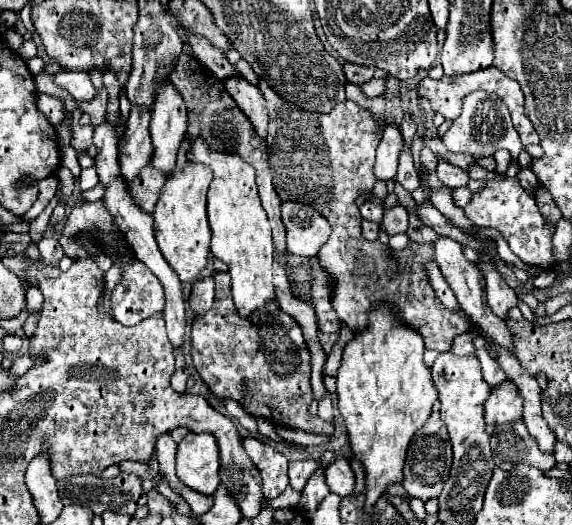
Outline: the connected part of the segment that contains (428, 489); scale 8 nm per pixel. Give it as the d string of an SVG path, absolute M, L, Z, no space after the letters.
M432 412L430 418L426 420L426 424L414 434L414 438L408 446L402 486L404 486L406 494L410 494L412 498L420 498L422 502L426 502L442 492L442 486L448 480L450 468L452 468L452 444L450 444L448 432L446 432L446 424L440 420L438 412Z

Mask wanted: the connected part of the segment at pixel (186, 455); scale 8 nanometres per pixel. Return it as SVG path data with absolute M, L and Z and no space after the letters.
M186 434L176 452L176 474L192 490L214 494L218 488L220 454L212 434Z

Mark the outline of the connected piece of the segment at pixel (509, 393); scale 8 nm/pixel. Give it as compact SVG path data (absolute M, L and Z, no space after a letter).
M506 380L500 388L494 388L484 404L486 424L508 424L522 420L522 396L512 380Z

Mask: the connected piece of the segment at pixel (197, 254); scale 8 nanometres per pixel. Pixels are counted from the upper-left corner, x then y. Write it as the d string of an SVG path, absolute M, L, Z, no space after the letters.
M188 162L186 168L176 168L164 182L160 198L154 206L154 234L158 248L170 268L182 282L194 282L206 266L210 254L210 228L206 218L206 192L214 174L202 164Z

